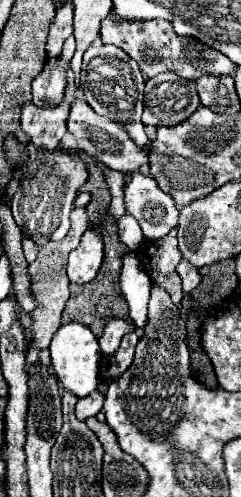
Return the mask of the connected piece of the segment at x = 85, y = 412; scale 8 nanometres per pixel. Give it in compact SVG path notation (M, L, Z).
M93 391L85 399L79 399L75 407L77 419L85 421L87 417L95 417L103 409L103 403L105 403L105 395L101 391Z

